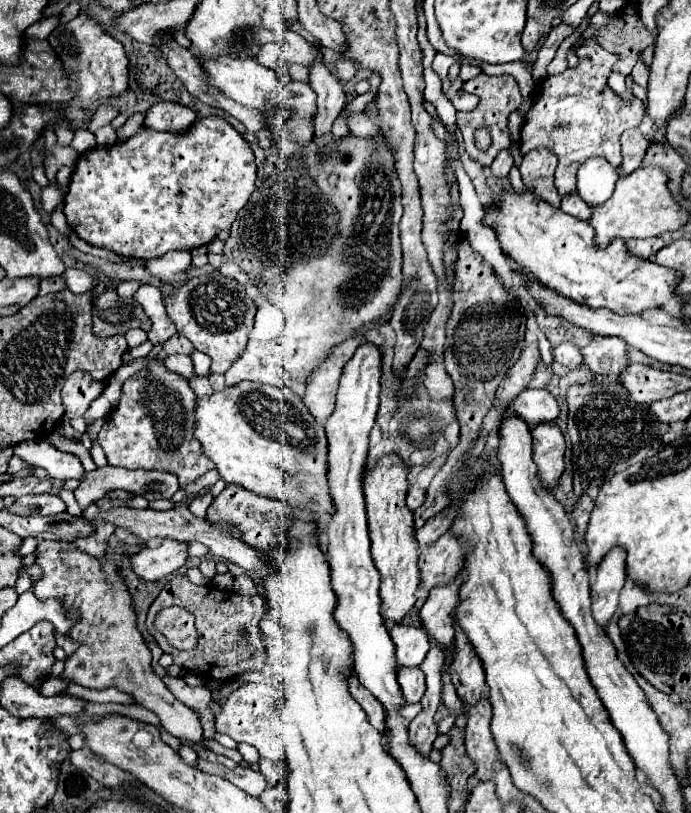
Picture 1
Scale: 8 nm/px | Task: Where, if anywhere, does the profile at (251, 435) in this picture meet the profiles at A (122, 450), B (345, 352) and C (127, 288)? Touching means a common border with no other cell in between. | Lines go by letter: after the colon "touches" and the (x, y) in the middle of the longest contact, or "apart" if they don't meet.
A: touches (199, 440)
B: touches (311, 413)
C: apart

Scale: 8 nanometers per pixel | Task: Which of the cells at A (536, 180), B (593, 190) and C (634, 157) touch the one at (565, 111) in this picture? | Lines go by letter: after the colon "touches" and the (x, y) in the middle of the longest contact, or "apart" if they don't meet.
A: touches (555, 167)
B: touches (590, 158)
C: touches (620, 144)

